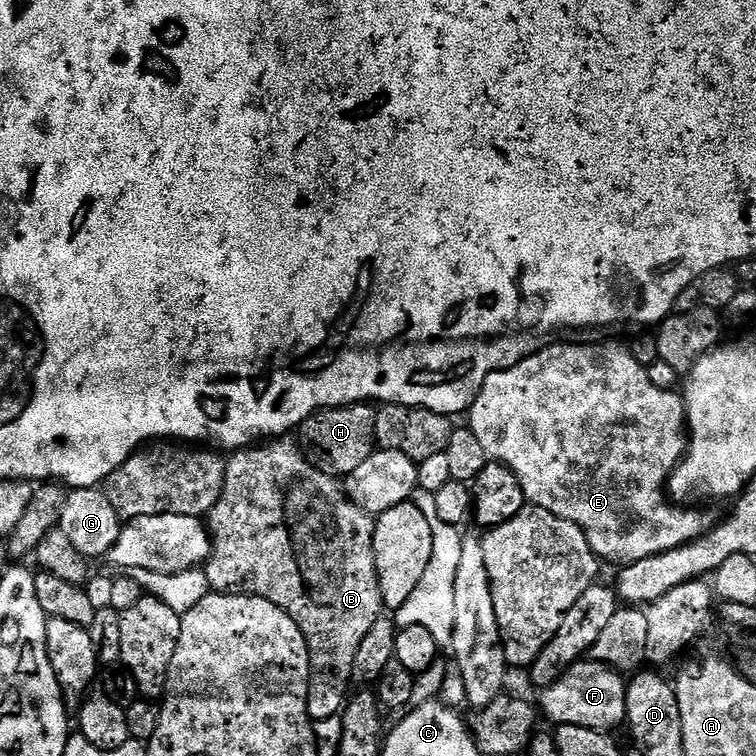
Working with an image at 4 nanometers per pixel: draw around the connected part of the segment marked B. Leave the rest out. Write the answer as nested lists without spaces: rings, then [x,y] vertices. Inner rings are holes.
[[[272,438],[259,446],[233,451],[227,457],[226,482],[222,486],[222,498],[218,498],[218,502],[208,511],[206,517],[208,531],[212,538],[212,552],[208,555],[203,570],[212,592],[220,592],[223,596],[261,596],[274,602],[274,606],[278,606],[286,614],[290,614],[290,618],[294,618],[294,622],[300,627],[306,638],[308,647],[308,657],[310,658],[308,719],[315,722],[343,713],[345,703],[350,696],[348,688],[350,689],[352,684],[352,667],[354,658],[358,655],[358,645],[362,643],[362,638],[366,638],[370,626],[374,626],[374,622],[378,622],[385,607],[378,586],[378,570],[374,562],[374,530],[376,529],[374,517],[358,506],[354,506],[354,502],[349,500],[347,494],[344,493],[341,481],[335,476],[322,474],[322,470],[315,468],[304,457],[299,443],[292,441],[291,444],[290,441],[291,439],[288,438]]]

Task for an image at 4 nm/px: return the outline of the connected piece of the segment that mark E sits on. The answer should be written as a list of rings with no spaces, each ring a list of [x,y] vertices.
[[[557,342],[533,356],[527,356],[513,368],[504,368],[501,372],[492,372],[486,378],[478,398],[470,409],[470,427],[474,434],[478,434],[478,442],[486,450],[489,461],[504,464],[518,478],[524,491],[524,499],[531,507],[550,510],[558,518],[566,522],[574,522],[588,539],[588,545],[597,557],[609,560],[615,566],[633,564],[642,558],[650,558],[662,554],[666,550],[674,550],[678,546],[688,544],[704,535],[706,525],[704,516],[700,512],[687,512],[687,507],[677,506],[670,502],[666,495],[666,485],[672,471],[680,465],[684,454],[688,450],[690,433],[686,427],[686,413],[684,398],[679,391],[658,390],[654,382],[650,382],[648,369],[642,367],[634,358],[631,347],[620,344],[580,344],[584,342]]]

